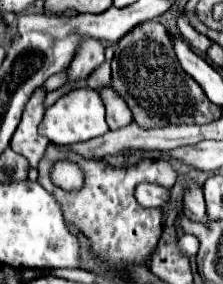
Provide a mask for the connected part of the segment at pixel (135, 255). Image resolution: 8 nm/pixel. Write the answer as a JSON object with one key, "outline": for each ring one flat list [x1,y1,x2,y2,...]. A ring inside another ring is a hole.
{"outline":[[48,147,44,159,40,161,38,169,40,177,38,183,48,189,64,207,64,219,68,223,74,223,88,239,90,247,96,255,110,263,120,261,132,261,142,263,144,257,152,253,156,247,160,233,162,233,162,211,160,209,146,209,136,203,134,199,134,187,144,181,156,181,162,177,176,177,172,167,166,161,142,161,132,169,114,169,104,165,102,161,86,161,76,153,64,153,60,149],[56,161,72,161,80,165,84,173,84,185,76,193,66,193,64,189,56,187,50,179,50,171],[90,203,90,205,88,205],[96,235,100,239,96,239],[104,237,104,239,102,239]]}

